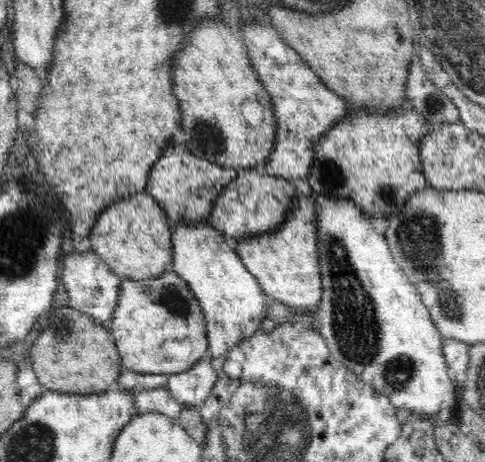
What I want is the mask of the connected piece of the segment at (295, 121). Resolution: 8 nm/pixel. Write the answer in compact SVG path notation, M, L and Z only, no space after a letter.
M249 22L240 28L251 65L271 97L277 120L277 140L262 170L284 179L305 179L309 176L316 156L316 142L321 140L321 136L325 136L329 128L339 124L339 120L354 111L355 105L327 88L301 55L284 42L273 26Z

